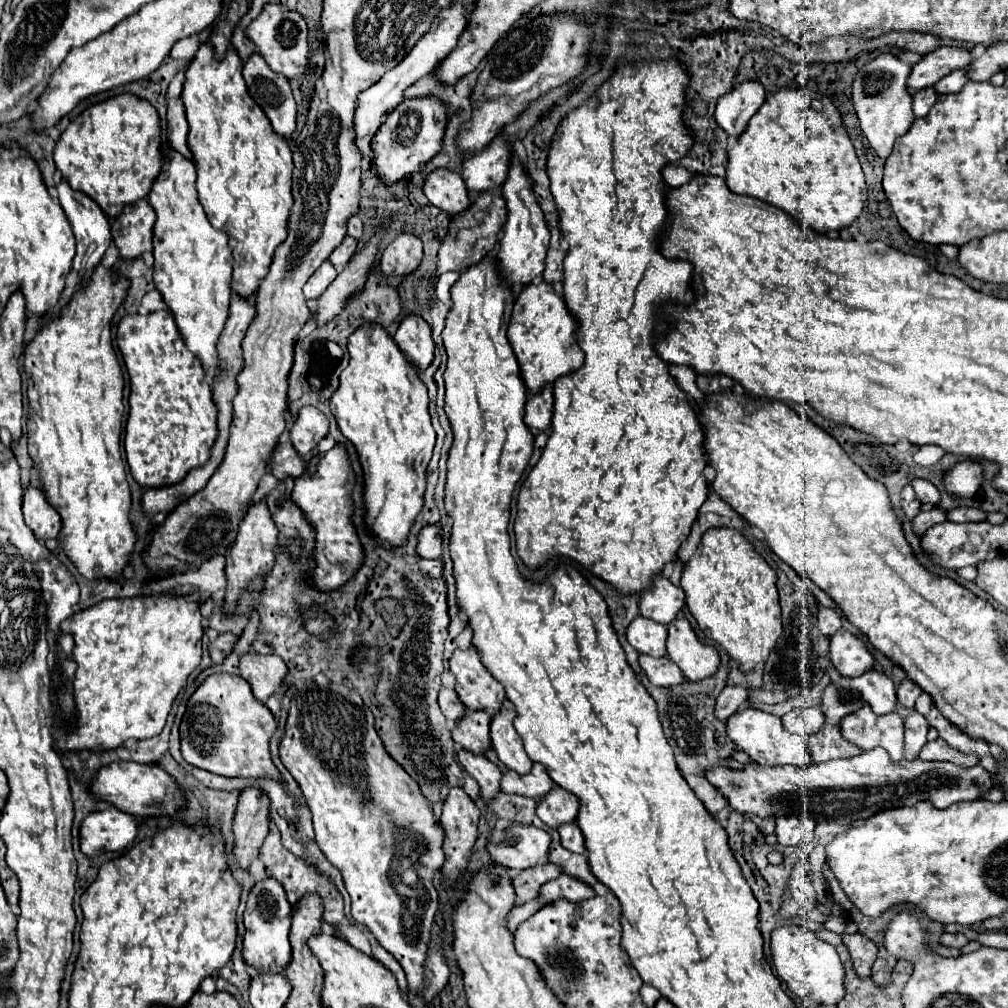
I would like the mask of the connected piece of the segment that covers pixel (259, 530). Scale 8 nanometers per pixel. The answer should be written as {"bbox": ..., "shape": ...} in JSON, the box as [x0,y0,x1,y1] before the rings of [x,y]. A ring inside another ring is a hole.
{"bbox":[226,498,278,614],"shape":[[[260,498],[258,502],[252,502],[246,516],[242,518],[238,526],[238,536],[226,550],[226,612],[232,614],[236,608],[236,600],[242,590],[246,590],[248,582],[254,580],[258,574],[268,574],[274,566],[274,550],[278,546],[278,530],[274,526],[274,520],[268,512],[266,498]]]}

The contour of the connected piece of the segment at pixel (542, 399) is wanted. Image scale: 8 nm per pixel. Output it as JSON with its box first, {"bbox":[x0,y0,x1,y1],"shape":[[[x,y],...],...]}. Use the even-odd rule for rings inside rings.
{"bbox":[508,282,584,432],"shape":[[[546,282],[524,286],[514,302],[510,324],[508,324],[508,340],[516,354],[516,360],[520,364],[520,376],[528,388],[530,400],[526,404],[526,426],[530,430],[546,432],[550,428],[552,420],[552,382],[560,376],[576,372],[584,364],[584,354],[576,346],[576,332],[578,324],[574,316],[566,310],[564,300],[558,298],[552,290],[552,286],[546,286]],[[544,388],[544,390],[542,390]],[[542,390],[542,392],[540,392]],[[540,392],[540,394],[538,394]]]}

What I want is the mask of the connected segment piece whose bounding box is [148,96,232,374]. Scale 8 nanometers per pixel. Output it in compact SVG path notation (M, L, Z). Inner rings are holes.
M166 96L168 112L168 142L172 148L162 148L162 170L158 178L152 184L152 190L148 194L148 202L156 212L154 222L154 238L152 238L152 254L154 254L154 286L162 294L164 302L168 304L170 312L174 314L174 320L180 328L180 334L186 342L186 346L192 350L194 356L202 360L202 366L206 370L214 368L214 374L218 372L218 352L216 352L216 340L222 332L222 326L228 318L228 306L230 306L230 282L232 282L232 250L228 246L228 234L222 230L216 230L210 226L206 214L202 212L202 204L196 198L194 182L196 182L196 166L190 162L190 150L186 150L186 134L188 134L188 122L184 118L184 106L182 98Z

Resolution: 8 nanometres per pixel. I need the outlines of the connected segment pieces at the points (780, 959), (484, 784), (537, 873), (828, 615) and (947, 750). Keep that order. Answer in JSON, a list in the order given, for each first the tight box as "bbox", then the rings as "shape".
[{"bbox":[772,924,844,1006],"shape":[[[788,924],[780,926],[772,934],[772,960],[778,976],[786,982],[788,990],[798,996],[806,1006],[832,1004],[836,1006],[844,998],[844,966],[838,952],[828,942],[816,938],[814,932]]]},{"bbox":[458,750,502,798],"shape":[[[468,750],[458,752],[458,762],[466,768],[466,772],[470,772],[476,778],[486,798],[498,794],[498,782],[502,778],[502,772],[494,762],[486,760],[482,754],[474,754]]]},{"bbox":[512,862,562,906],"shape":[[[548,862],[518,872],[516,878],[512,878],[512,880],[514,880],[512,886],[514,886],[514,892],[516,892],[514,906],[522,906],[522,904],[534,900],[534,896],[536,896],[538,890],[540,890],[540,886],[542,886],[544,882],[548,882],[548,880],[558,878],[560,874],[562,874],[562,872],[558,870],[558,866],[550,866]]]},{"bbox":[818,608,842,638],"shape":[[[822,608],[818,612],[818,628],[820,632],[826,636],[826,638],[832,638],[840,628],[842,628],[842,622],[840,622],[840,616],[830,610],[830,608]]]},{"bbox":[918,738,980,766],"shape":[[[942,738],[934,740],[934,742],[928,742],[920,754],[918,754],[920,760],[946,760],[946,762],[954,762],[954,764],[960,764],[960,766],[976,766],[980,760],[976,754],[964,754],[960,750],[954,750],[952,746],[948,746],[946,742],[942,742]]]}]

